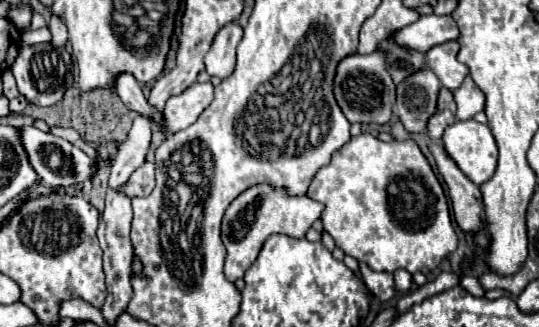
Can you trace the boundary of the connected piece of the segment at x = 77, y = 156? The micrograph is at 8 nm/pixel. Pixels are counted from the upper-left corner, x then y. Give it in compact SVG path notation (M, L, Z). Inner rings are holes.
M22 127L22 137L24 137L24 149L28 149L28 157L32 157L32 167L48 187L78 189L86 181L92 181L92 177L98 173L96 159L88 157L84 151L70 145L68 141L54 137L52 133L44 133L36 127Z

